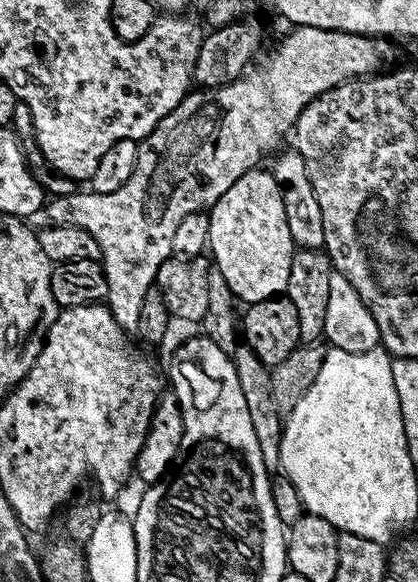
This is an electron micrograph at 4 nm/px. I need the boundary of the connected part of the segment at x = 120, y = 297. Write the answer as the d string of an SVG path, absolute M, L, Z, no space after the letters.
M298 25L288 31L290 33L278 43L277 50L270 55L266 65L258 69L250 68L237 80L218 89L198 88L186 93L184 99L153 130L140 138L135 171L131 171L131 179L127 179L119 191L78 191L52 198L44 206L43 213L49 216L50 226L74 225L95 235L95 243L99 243L101 261L109 278L107 304L122 329L136 330L143 295L154 288L159 267L174 256L171 238L175 236L179 223L183 223L187 215L212 209L223 191L235 183L235 179L258 168L261 160L265 156L268 158L288 133L290 136L294 132L299 115L320 93L339 87L344 81L356 81L376 74L384 70L388 66L385 64L393 57L394 42L383 37L364 37L358 33L306 25Z

